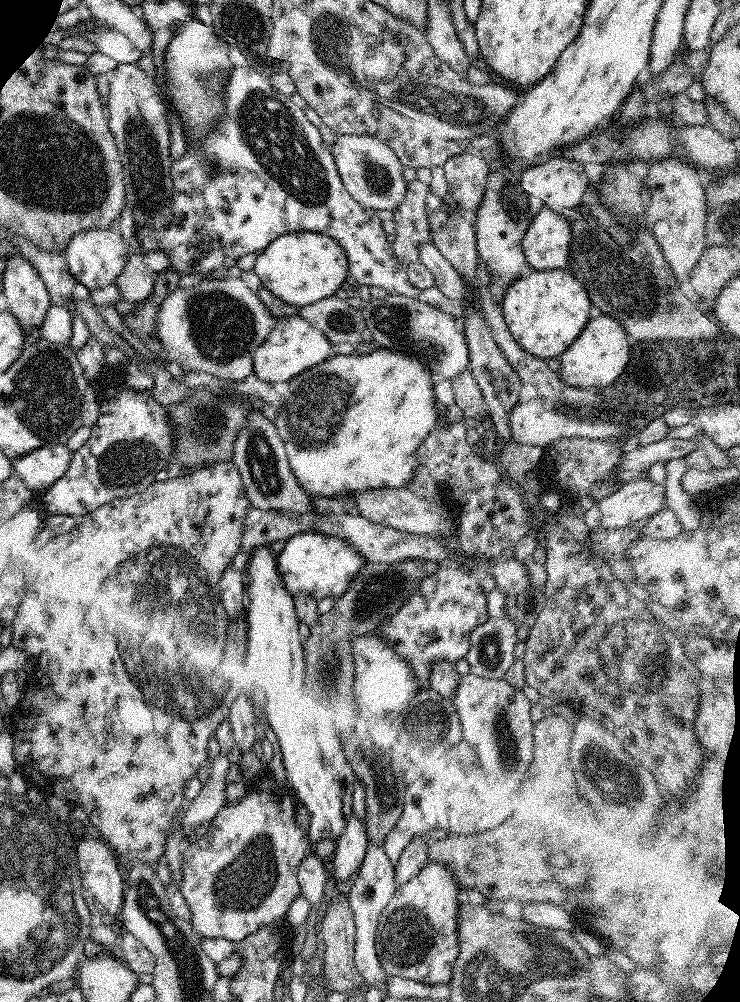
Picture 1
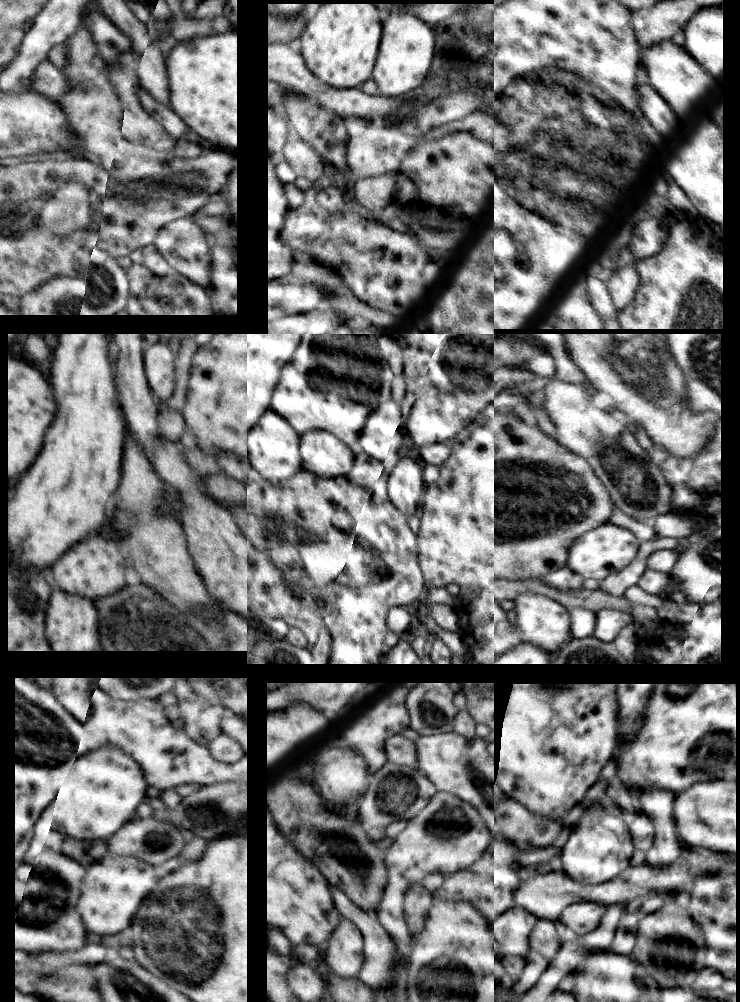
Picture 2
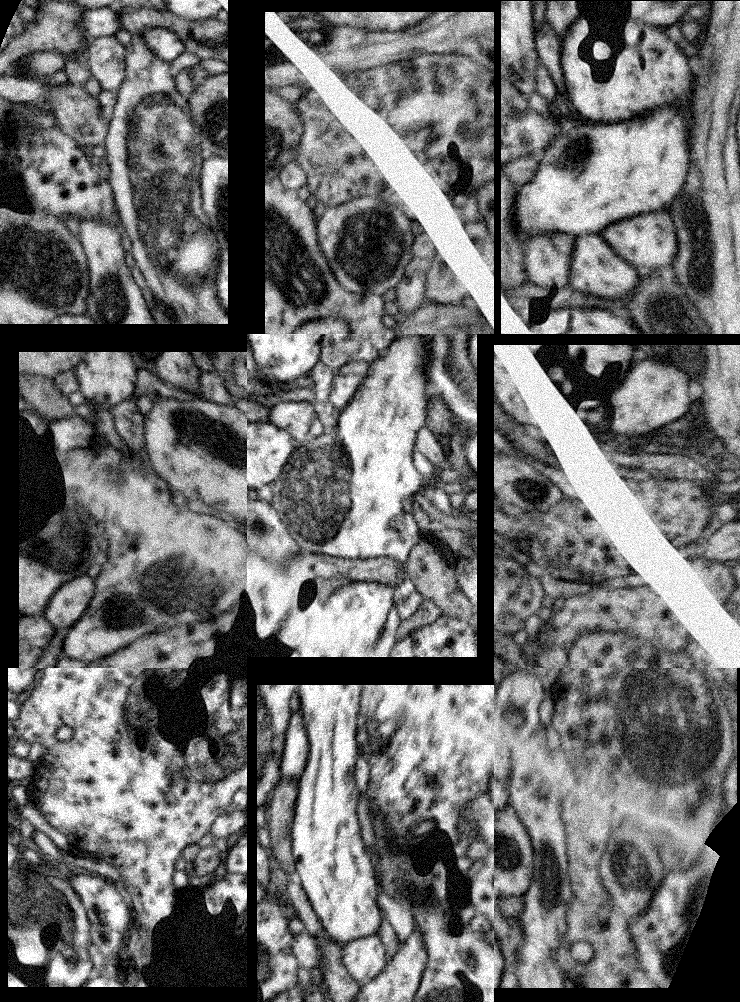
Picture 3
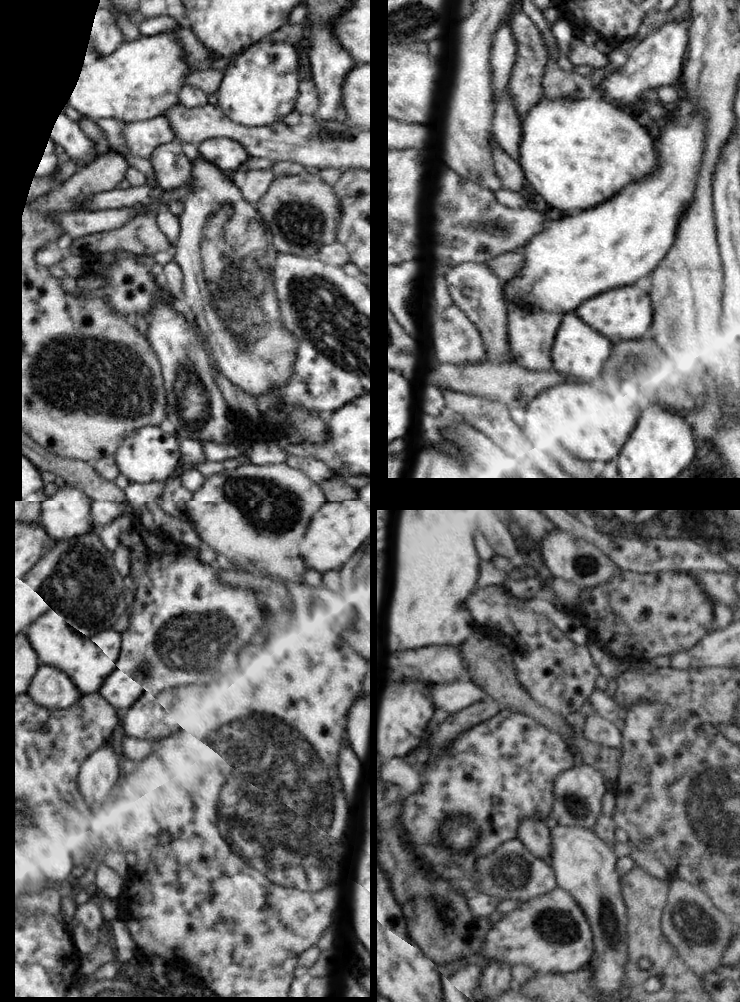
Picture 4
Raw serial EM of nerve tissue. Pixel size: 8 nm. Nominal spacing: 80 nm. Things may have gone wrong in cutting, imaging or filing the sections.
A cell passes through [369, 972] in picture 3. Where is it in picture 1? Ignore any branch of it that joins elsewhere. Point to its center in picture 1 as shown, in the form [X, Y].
[350, 849]

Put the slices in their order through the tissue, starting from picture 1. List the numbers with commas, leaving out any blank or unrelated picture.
1, 2, 4, 3

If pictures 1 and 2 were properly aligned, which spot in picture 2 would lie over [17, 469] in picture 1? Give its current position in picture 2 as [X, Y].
[358, 444]

